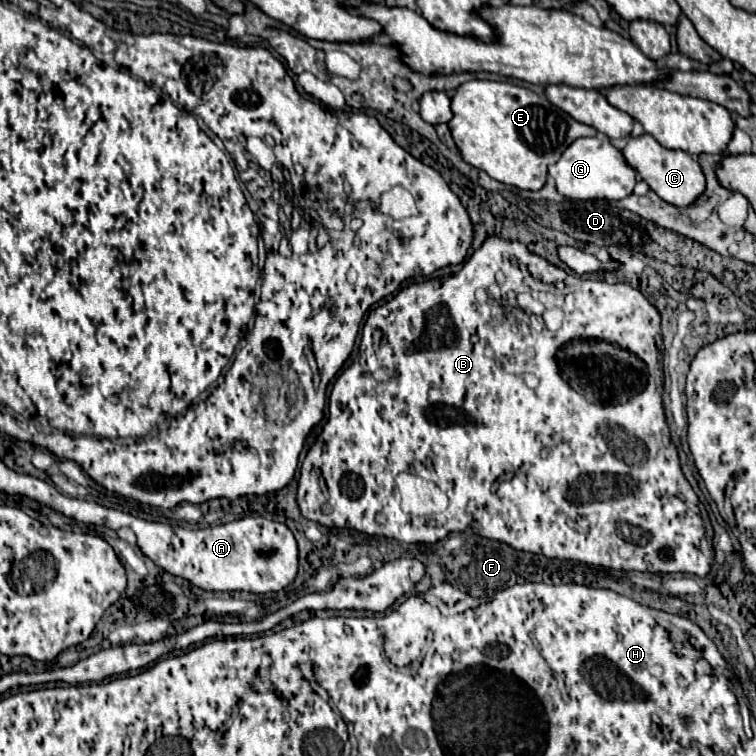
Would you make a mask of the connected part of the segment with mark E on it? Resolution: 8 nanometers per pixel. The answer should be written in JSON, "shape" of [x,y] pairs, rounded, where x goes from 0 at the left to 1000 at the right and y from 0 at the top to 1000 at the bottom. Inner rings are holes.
{"shape":[[[634,104],[615,107],[615,112],[607,112],[602,128],[597,131],[597,147],[599,147],[599,157],[591,165],[612,213],[642,226],[647,234],[668,245],[679,245],[679,247],[700,250],[700,253],[713,253],[721,245],[726,216],[739,213],[747,194],[753,194],[766,181],[790,179],[784,168],[761,160],[753,149],[726,136],[721,126],[710,126],[708,120],[700,120],[679,110],[634,107]]]}

